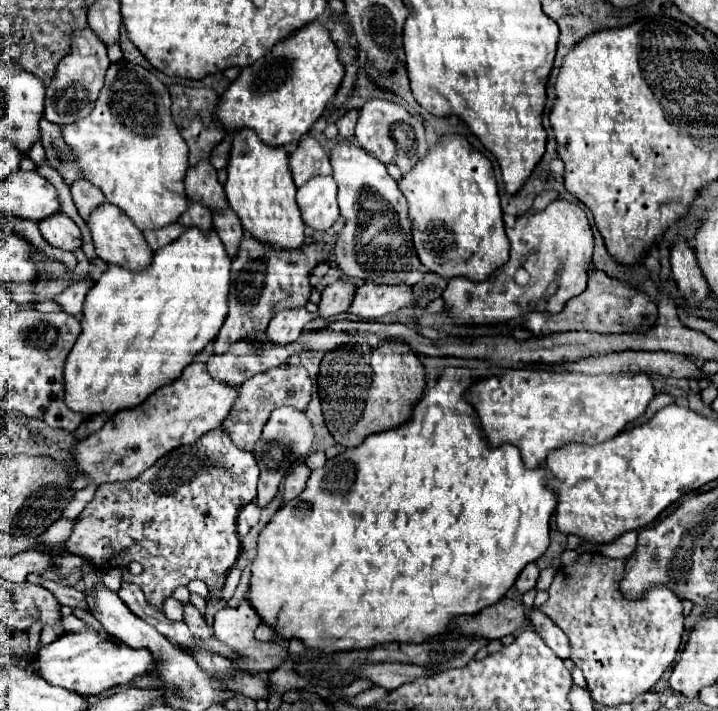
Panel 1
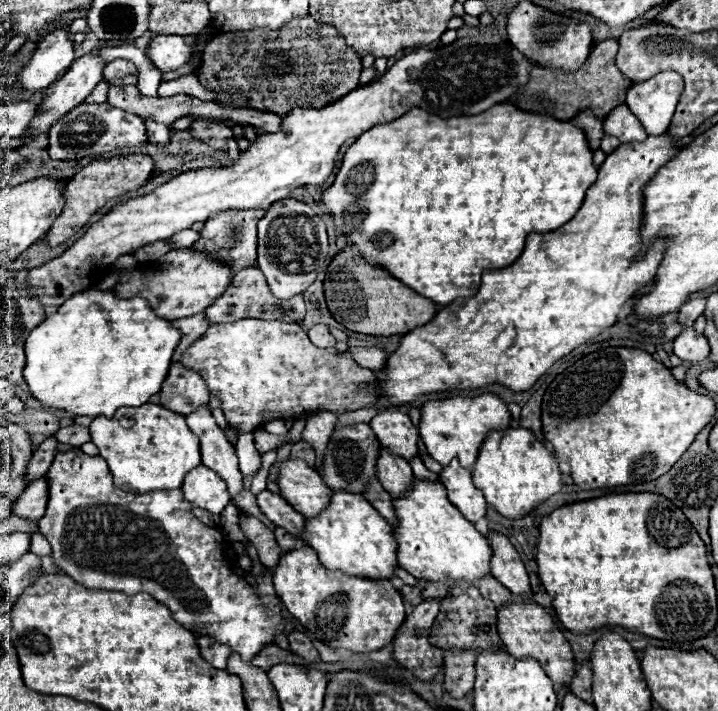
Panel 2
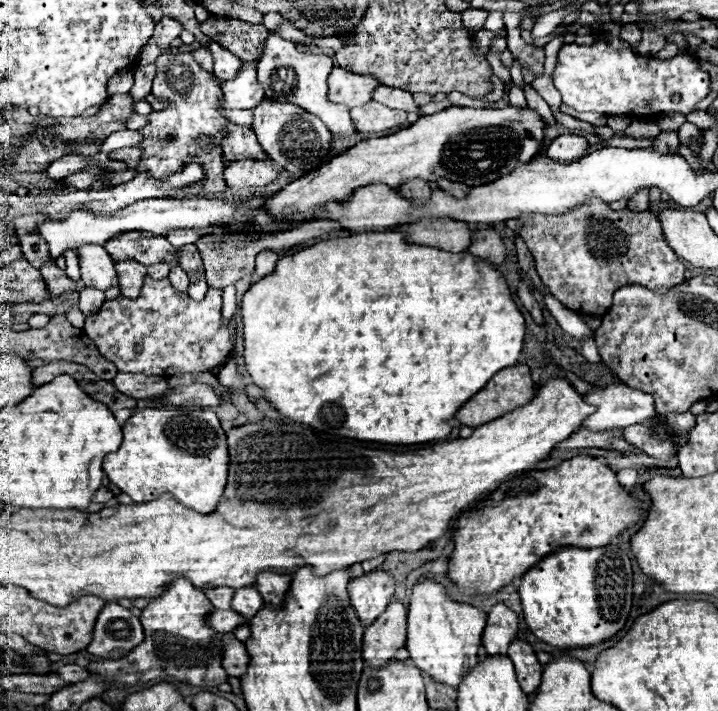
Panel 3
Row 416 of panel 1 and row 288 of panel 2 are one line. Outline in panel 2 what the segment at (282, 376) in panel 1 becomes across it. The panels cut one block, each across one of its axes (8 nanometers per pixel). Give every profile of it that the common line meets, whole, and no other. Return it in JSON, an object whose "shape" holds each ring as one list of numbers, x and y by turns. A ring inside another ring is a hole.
{"shape":[[246,268,246,270,238,272,232,278,232,284,228,284,228,286,230,288,220,298,216,298,216,302,212,302,212,306,208,306,204,310,206,320,210,324,236,322,240,318,260,318,260,320,280,320,280,322,302,322,304,320,306,310,304,310,302,294,294,296,292,300,276,300,270,294,266,278,258,268]]}

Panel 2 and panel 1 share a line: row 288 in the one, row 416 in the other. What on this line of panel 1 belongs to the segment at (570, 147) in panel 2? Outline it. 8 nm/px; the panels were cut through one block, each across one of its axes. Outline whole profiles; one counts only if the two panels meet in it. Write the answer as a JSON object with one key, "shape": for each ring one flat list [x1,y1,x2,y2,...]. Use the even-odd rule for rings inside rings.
{"shape":[[446,368,446,374,436,382,436,386,424,392,418,406,414,406,412,418,404,426,384,434,372,434,356,450,344,450,336,458,328,460,322,468,312,470,302,494,286,502,262,528,258,536,258,554,252,562,248,602,256,610,260,620,268,624,278,636,286,640,298,638,306,648,322,650,324,654,368,650,374,648,374,644,386,642,422,644,434,636,450,632,452,618,466,614,474,616,482,608,500,602,516,582,522,568,538,560,546,552,550,544,550,516,556,508,556,494,546,488,546,480,550,478,550,474,546,474,544,468,528,470,522,464,518,448,512,444,488,448,476,410,468,402,464,402,464,390,470,384,472,376,468,374,468,370]]}

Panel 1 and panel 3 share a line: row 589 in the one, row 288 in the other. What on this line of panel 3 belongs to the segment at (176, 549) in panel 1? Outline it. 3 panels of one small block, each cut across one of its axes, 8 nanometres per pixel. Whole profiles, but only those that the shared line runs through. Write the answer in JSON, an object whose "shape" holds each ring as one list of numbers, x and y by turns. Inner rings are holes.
{"shape":[[144,276,144,284,138,298,118,296,102,304,102,308,86,316,84,332,92,338,98,350,112,360,120,372,146,374,146,376,174,376,184,372,210,372,216,366,224,364,234,348,234,328,232,324,222,322,222,290,208,288,204,300,196,302,186,292,178,292,168,278,154,280]]}

